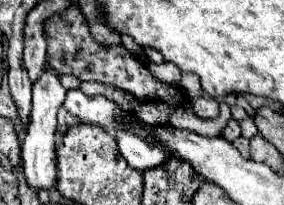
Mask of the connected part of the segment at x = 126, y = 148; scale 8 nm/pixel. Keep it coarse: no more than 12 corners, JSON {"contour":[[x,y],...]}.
{"contour":[[116,131],[128,165],[138,171],[162,165],[166,153],[132,131]]}

